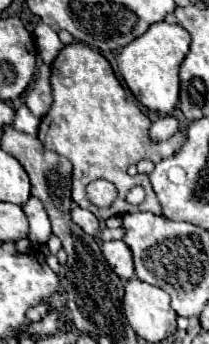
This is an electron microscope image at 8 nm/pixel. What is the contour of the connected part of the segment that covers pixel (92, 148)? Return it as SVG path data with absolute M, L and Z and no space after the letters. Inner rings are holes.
M72 42L68 46L64 46L58 54L58 58L52 62L52 92L54 92L54 102L50 112L42 118L40 128L38 128L38 138L42 140L42 144L48 150L58 152L60 156L68 158L72 162L74 168L74 180L72 180L72 198L78 206L84 206L88 210L92 210L102 222L108 220L110 216L124 216L124 214L132 214L132 212L154 212L160 214L162 206L158 206L158 198L150 186L150 180L147 175L138 173L135 176L126 174L126 159L157 159L163 160L178 152L186 141L186 136L182 132L177 132L168 140L154 143L150 138L150 118L136 106L136 102L132 100L130 94L126 94L126 90L122 88L122 84L118 82L118 78L112 72L112 66L108 64L108 60L92 50L90 46L82 44L82 42ZM96 180L108 180L116 186L118 196L112 202L112 206L108 208L96 208L88 198L86 198L86 186ZM140 184L146 190L146 200L140 206L130 206L126 202L126 192L134 186Z

